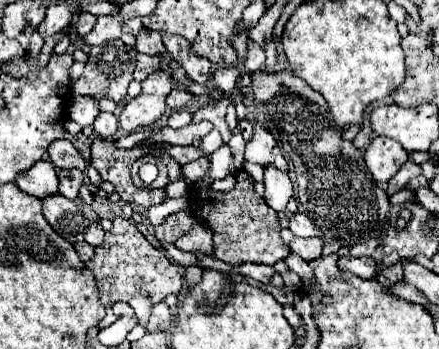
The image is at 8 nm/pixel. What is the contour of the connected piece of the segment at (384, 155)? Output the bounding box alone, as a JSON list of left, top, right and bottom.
[364,137,408,181]

